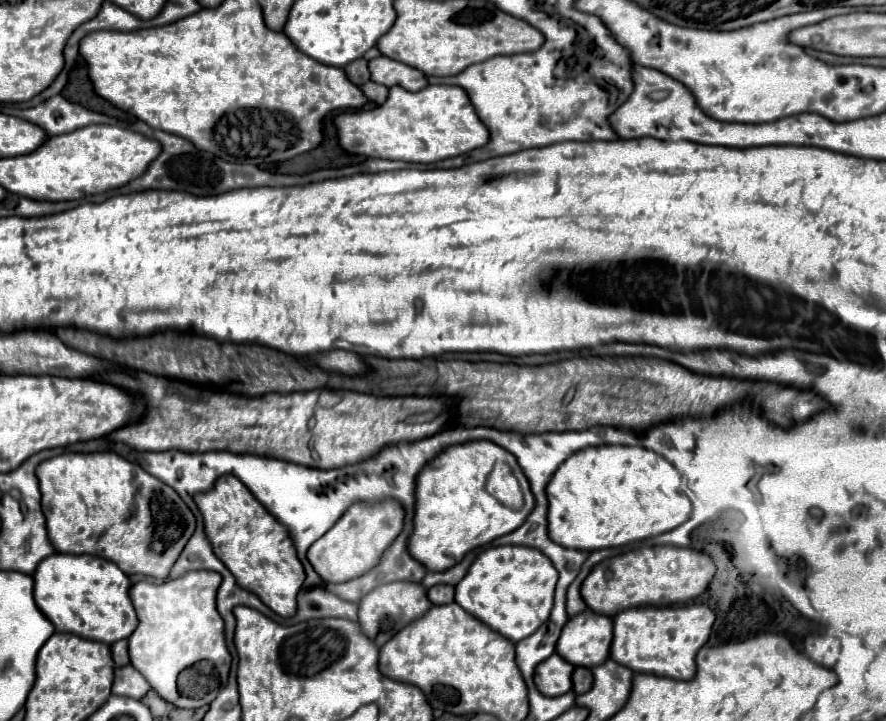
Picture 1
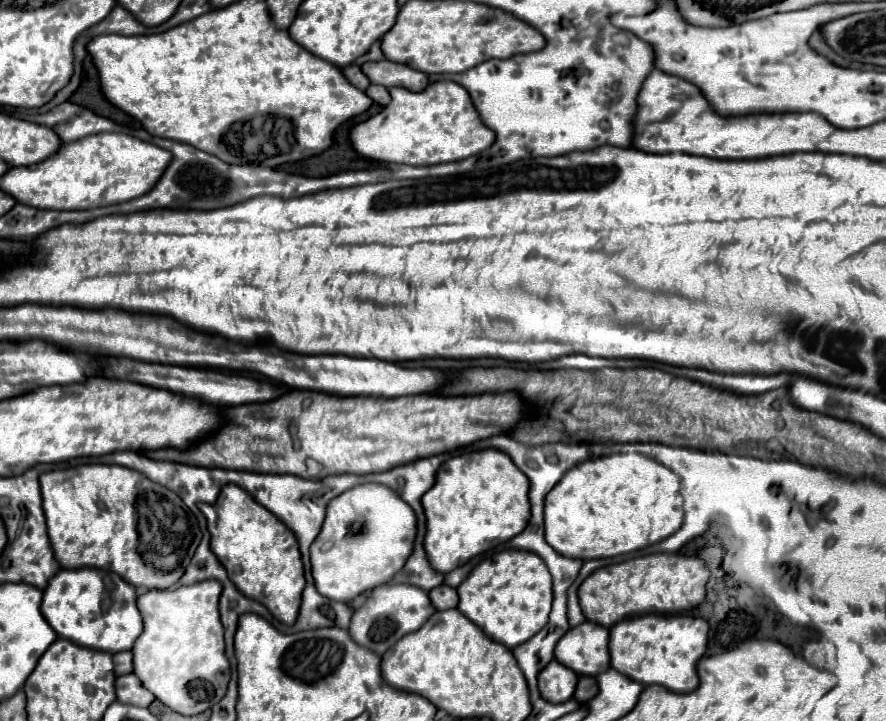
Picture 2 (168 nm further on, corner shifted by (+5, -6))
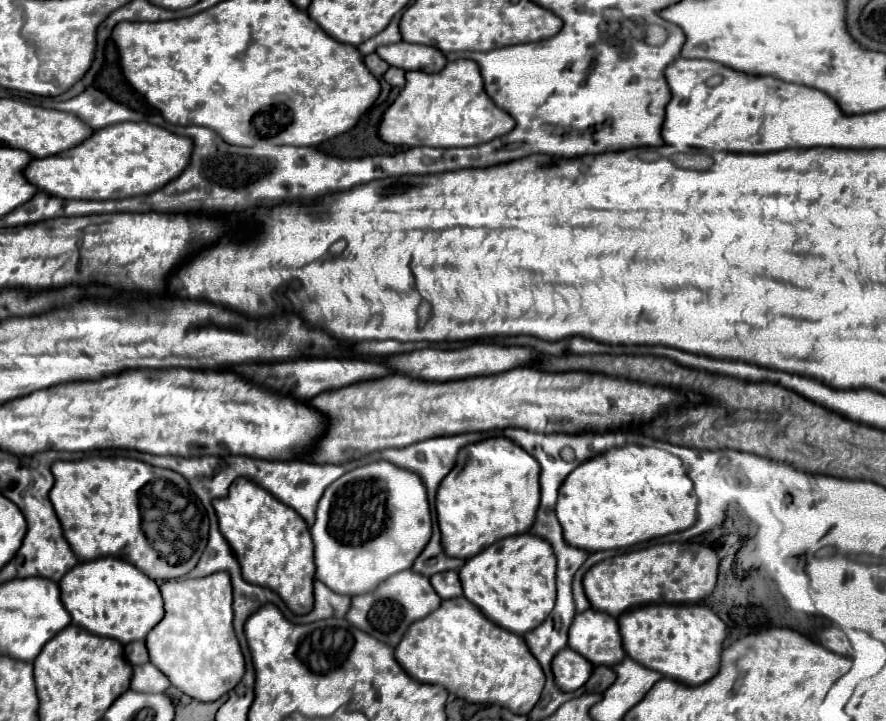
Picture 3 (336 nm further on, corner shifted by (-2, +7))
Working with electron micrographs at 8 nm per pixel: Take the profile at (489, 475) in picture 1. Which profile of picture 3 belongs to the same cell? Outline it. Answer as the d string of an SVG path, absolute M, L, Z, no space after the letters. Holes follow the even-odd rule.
M503 436L469 444L459 452L455 468L449 472L447 478L443 478L437 490L437 518L443 548L447 556L471 558L501 538L527 532L535 522L537 508L539 508L539 462L531 454L527 454L521 446Z

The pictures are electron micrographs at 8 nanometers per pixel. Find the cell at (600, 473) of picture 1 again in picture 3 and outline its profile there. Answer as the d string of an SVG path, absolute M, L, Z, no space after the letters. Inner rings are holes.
M629 444L607 450L605 454L583 462L583 466L575 468L571 476L567 476L559 490L557 518L563 526L563 538L571 546L587 552L599 552L635 546L639 542L691 528L697 520L697 502L699 500L693 490L693 482L689 480L683 462L677 456L659 448Z

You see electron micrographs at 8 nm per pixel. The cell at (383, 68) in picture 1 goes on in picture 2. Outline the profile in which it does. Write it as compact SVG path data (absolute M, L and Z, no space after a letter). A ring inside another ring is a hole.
M388 59L382 61L368 61L362 65L364 75L384 87L404 87L410 91L422 91L428 85L428 75L410 69L402 63L392 63Z

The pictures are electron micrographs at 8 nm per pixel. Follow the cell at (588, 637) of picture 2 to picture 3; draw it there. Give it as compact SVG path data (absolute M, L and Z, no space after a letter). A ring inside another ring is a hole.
M593 608L575 616L569 632L569 646L595 666L615 666L627 656L617 618Z

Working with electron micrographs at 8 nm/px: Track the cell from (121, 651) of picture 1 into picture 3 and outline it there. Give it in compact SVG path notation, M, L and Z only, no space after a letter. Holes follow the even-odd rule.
M131 642L131 644L127 644L127 646L125 646L125 658L127 658L133 666L149 662L145 642Z

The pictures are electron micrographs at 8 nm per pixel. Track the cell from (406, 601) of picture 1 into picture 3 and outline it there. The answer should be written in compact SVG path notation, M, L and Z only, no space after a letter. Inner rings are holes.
M403 570L395 576L391 576L389 580L385 580L383 584L379 584L379 588L375 588L375 592L363 594L363 596L353 596L351 598L351 608L347 610L345 620L349 624L355 624L355 628L363 628L363 632L375 636L377 640L383 640L389 646L397 646L405 634L405 630L425 618L429 612L433 612L435 608L439 608L441 598L439 594L433 590L431 582L427 576L417 574L413 570Z

